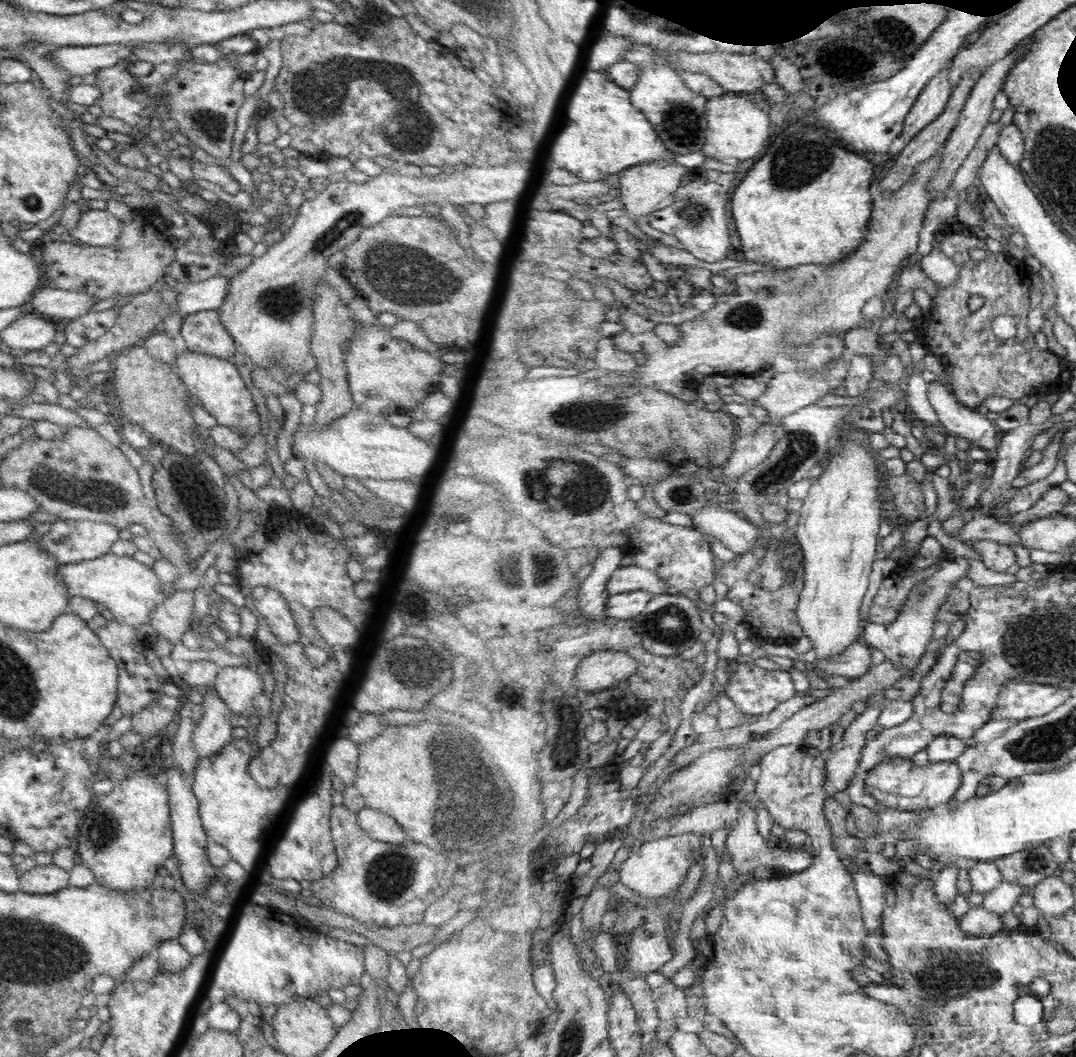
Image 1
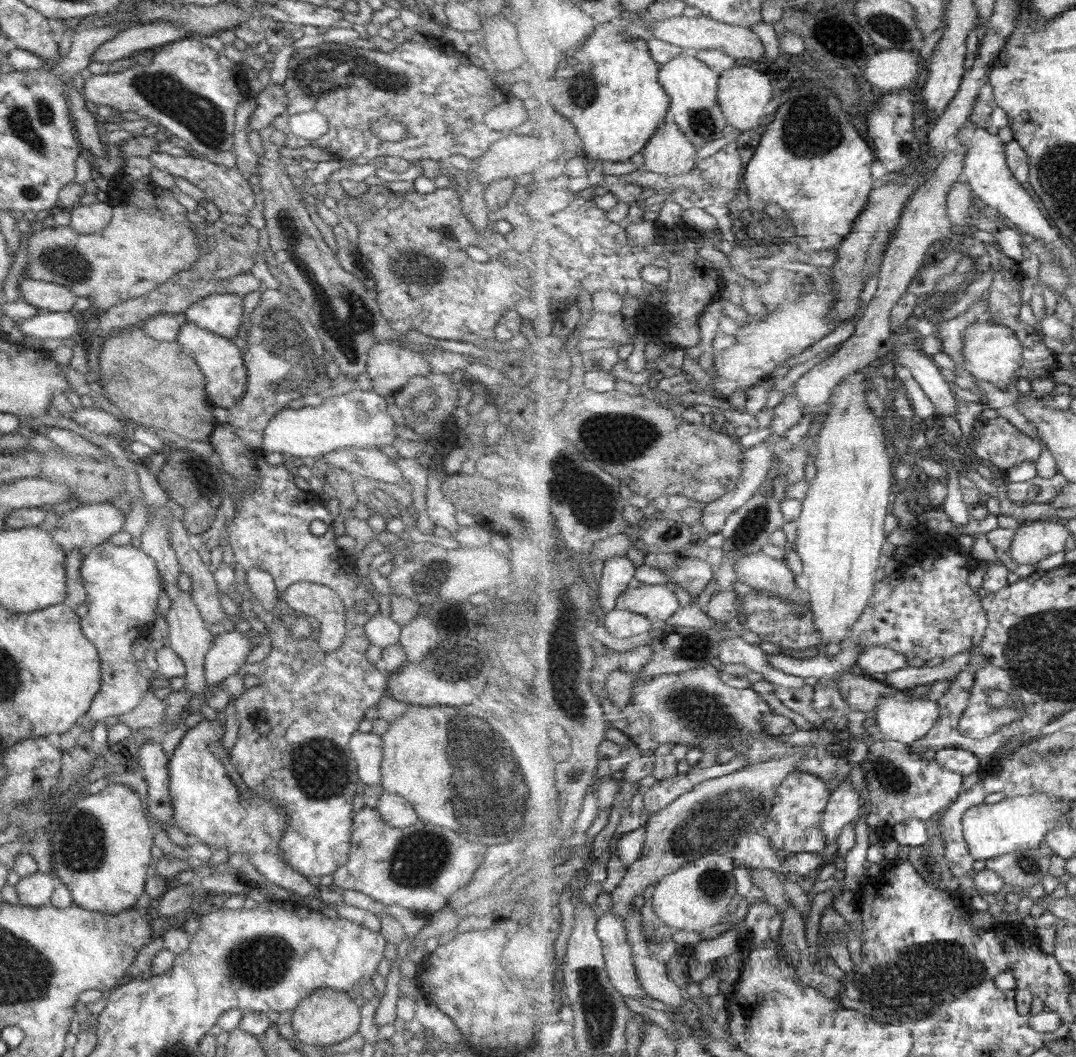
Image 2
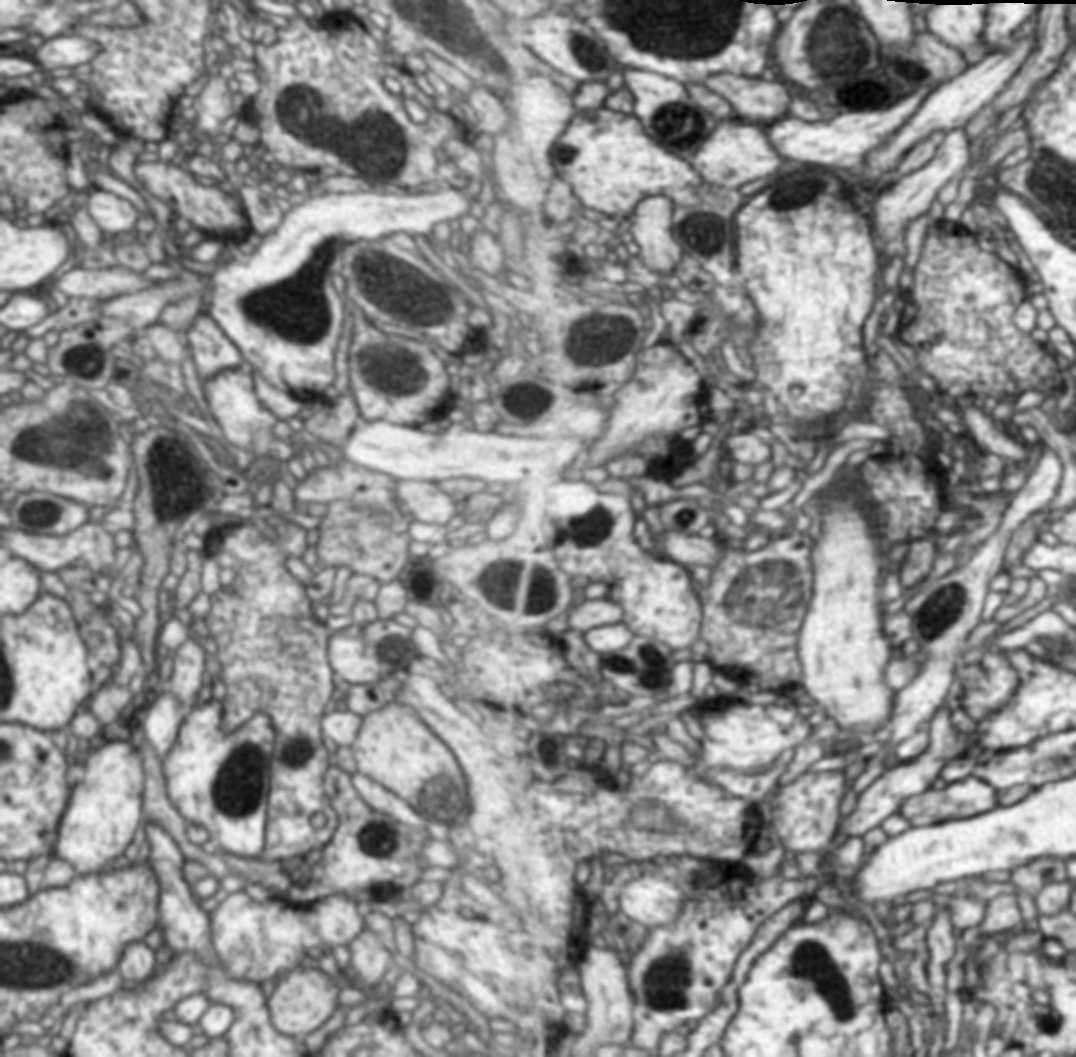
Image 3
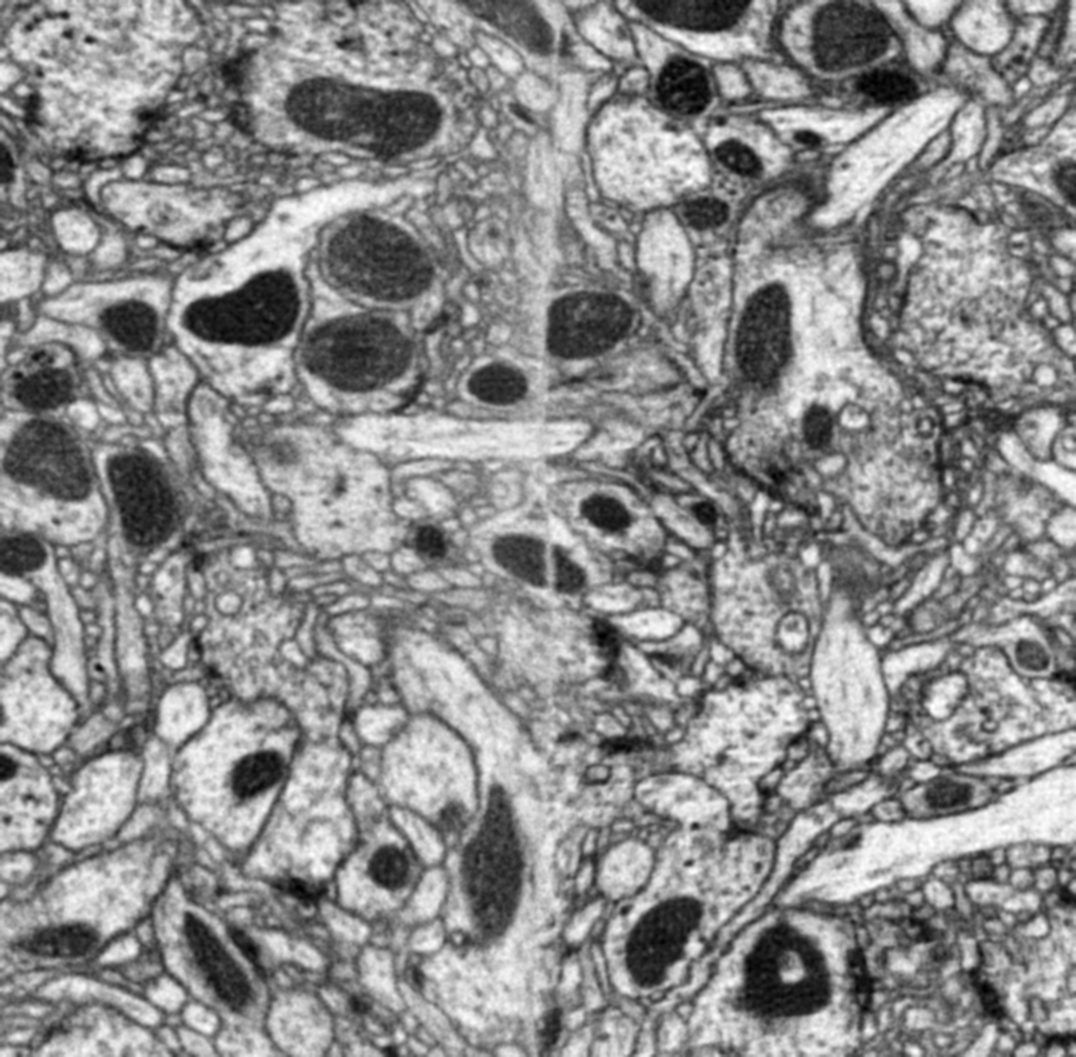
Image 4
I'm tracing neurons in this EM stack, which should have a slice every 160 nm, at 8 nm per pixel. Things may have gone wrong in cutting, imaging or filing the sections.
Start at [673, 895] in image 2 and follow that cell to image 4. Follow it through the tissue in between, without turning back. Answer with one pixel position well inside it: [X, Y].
[626, 870]

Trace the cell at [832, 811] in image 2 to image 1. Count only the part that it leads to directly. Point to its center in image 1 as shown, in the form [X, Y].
[844, 762]

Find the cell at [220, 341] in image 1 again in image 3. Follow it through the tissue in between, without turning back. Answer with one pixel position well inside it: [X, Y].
[211, 349]

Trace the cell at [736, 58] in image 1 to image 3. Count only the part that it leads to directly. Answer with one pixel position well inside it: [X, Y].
[759, 100]

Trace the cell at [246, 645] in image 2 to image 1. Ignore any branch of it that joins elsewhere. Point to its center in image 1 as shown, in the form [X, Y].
[235, 685]

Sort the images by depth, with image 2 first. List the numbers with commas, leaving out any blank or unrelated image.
2, 1, 3, 4

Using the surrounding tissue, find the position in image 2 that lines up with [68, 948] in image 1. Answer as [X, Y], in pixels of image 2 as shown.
[46, 961]

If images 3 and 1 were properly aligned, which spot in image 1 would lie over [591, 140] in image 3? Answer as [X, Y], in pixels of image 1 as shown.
[579, 118]

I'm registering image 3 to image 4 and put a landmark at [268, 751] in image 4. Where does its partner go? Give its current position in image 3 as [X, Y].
[254, 742]

